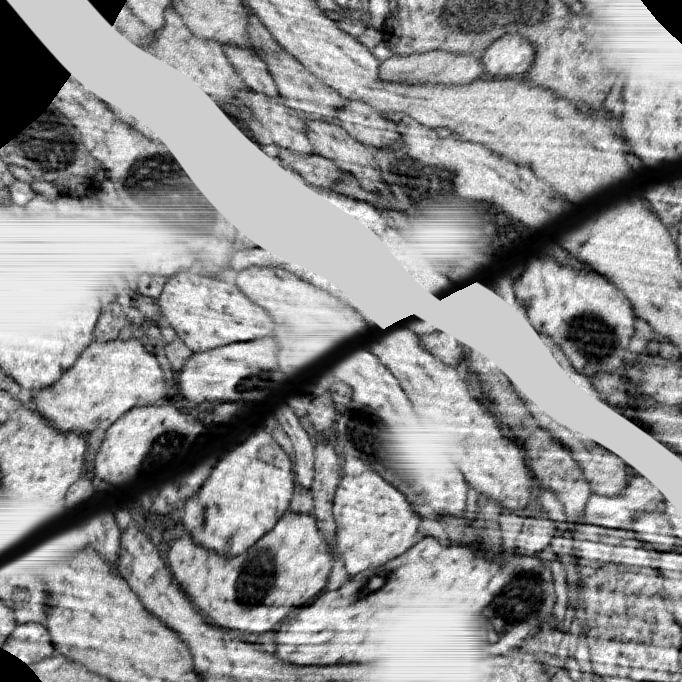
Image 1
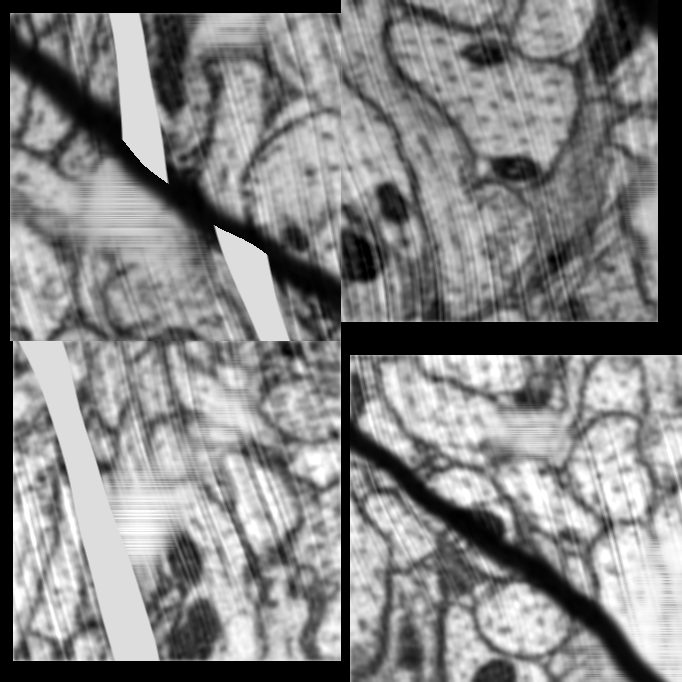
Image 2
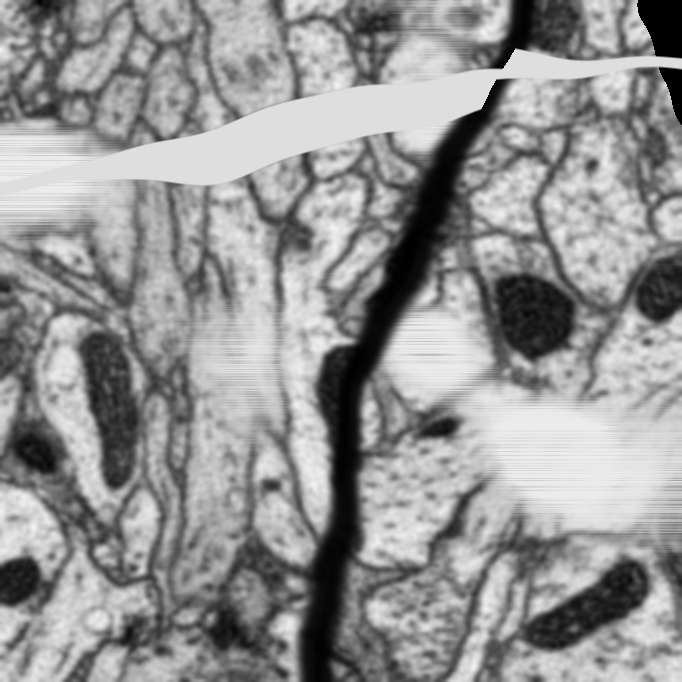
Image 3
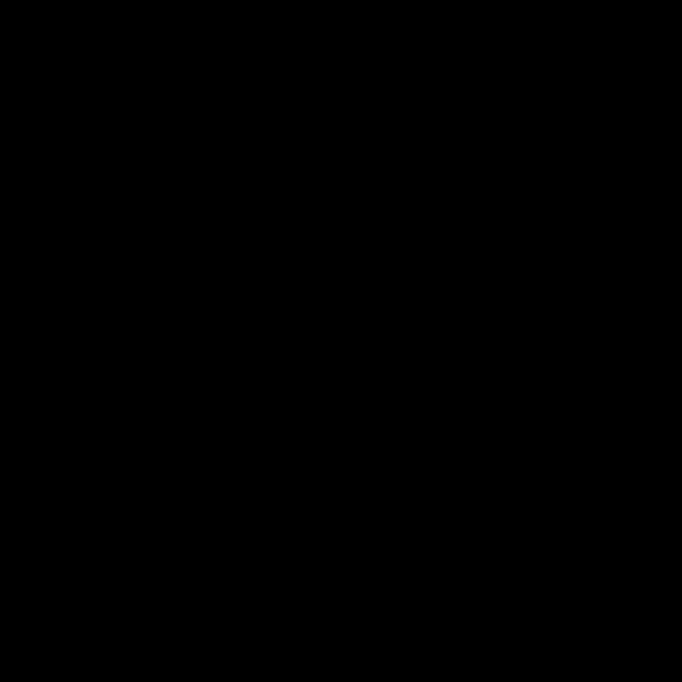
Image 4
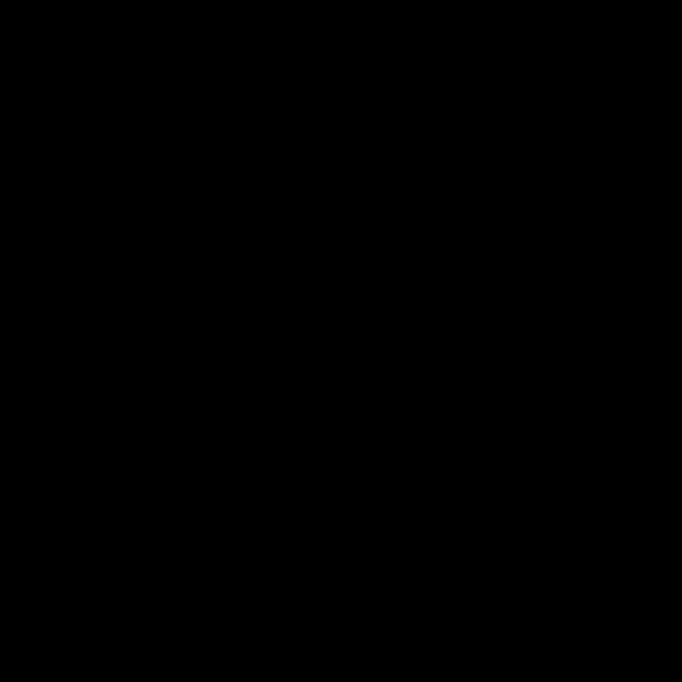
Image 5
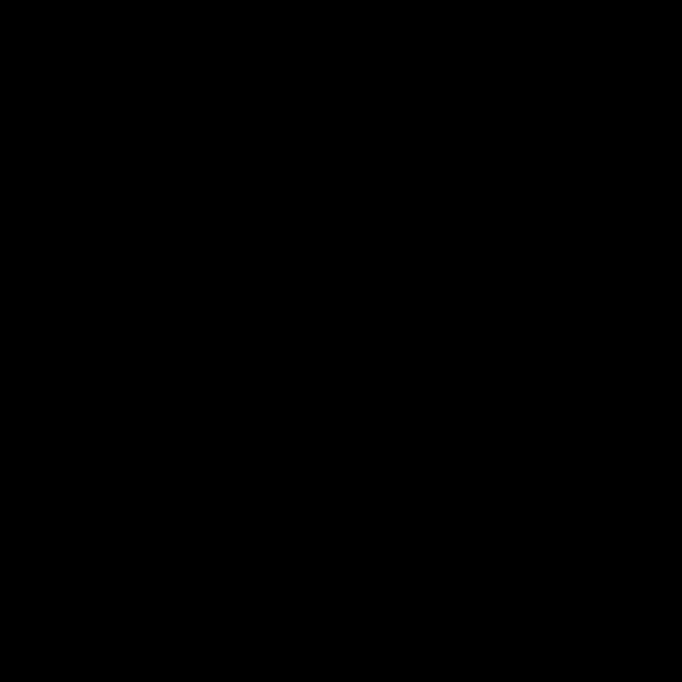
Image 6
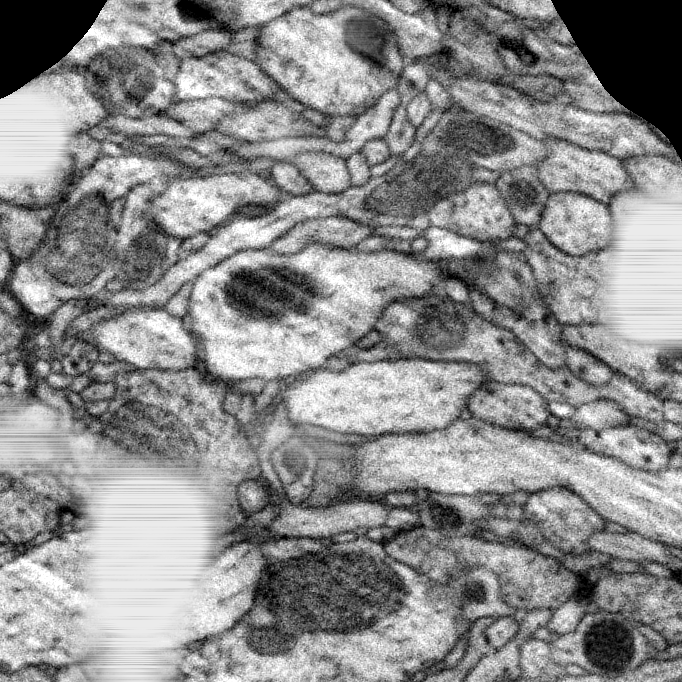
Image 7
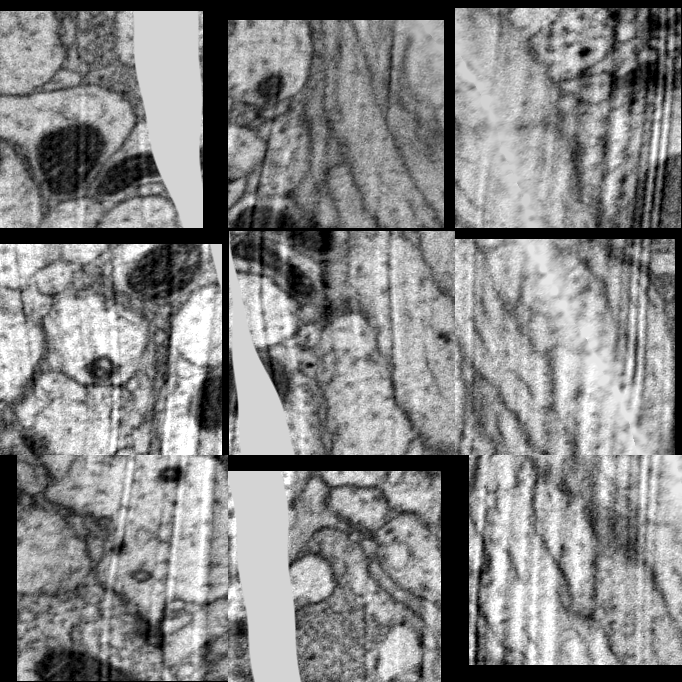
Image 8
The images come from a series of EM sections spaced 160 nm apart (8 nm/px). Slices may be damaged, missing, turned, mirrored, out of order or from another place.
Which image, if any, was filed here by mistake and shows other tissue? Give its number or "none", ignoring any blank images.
7

